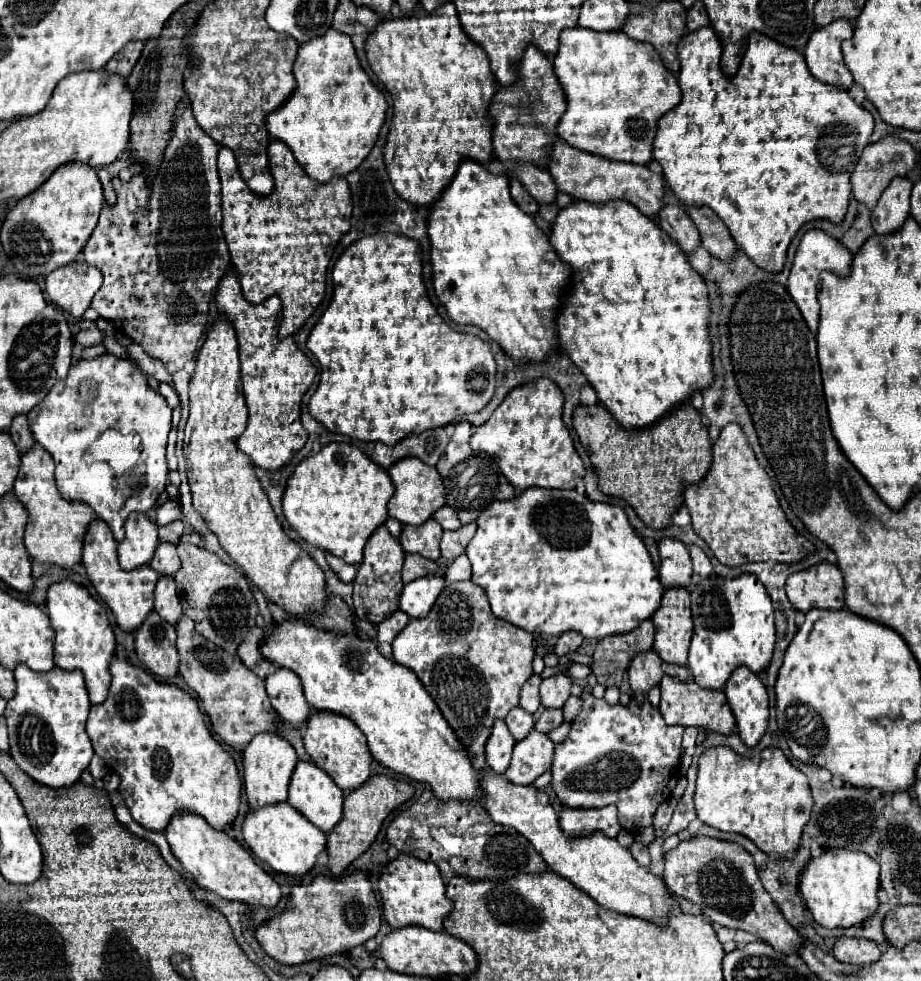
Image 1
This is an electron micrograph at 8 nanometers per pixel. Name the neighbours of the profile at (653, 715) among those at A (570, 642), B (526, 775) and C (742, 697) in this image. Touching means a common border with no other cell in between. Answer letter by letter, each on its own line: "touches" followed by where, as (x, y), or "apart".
A: apart
B: touches (553, 756)
C: apart

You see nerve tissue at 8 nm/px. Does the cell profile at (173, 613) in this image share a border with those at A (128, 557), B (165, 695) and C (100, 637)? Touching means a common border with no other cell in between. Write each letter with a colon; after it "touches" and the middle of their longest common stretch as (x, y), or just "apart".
A: apart
B: apart
C: apart

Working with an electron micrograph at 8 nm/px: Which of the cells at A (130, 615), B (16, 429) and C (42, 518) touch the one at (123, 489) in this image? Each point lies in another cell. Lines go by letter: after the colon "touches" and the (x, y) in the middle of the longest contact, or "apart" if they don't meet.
A: touches (109, 529)
B: touches (29, 429)
C: touches (57, 486)

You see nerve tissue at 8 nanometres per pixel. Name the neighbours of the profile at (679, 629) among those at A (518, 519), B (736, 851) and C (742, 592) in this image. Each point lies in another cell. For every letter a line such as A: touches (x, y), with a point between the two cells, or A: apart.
A: touches (660, 603)
B: apart
C: touches (693, 628)

